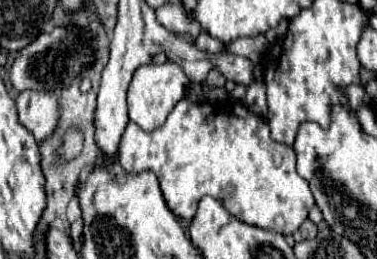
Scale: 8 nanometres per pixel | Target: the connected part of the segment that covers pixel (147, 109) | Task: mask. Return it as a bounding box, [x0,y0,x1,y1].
[127,61,191,131]

